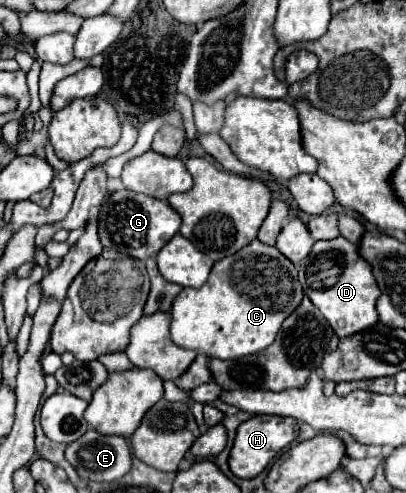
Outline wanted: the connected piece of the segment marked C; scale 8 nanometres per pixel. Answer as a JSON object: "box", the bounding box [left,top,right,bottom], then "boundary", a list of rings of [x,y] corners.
{"box":[171,240,305,358],"boundary":[[[253,240],[239,252],[215,262],[209,280],[201,288],[183,288],[171,310],[171,340],[183,348],[199,350],[215,358],[241,358],[267,348],[283,320],[301,304],[305,292],[297,280],[297,268],[275,246]]]}

